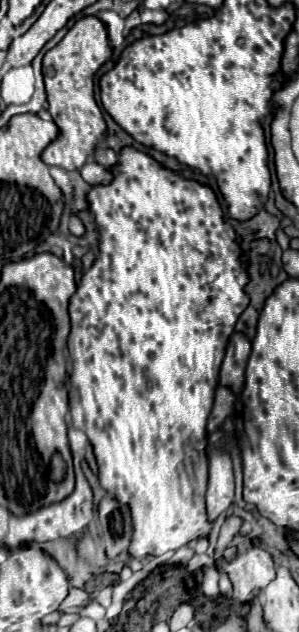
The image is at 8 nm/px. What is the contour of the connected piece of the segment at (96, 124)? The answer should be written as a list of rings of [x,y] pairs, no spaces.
[[[95,16],[79,18],[63,40],[45,52],[43,78],[49,114],[59,128],[57,138],[41,152],[41,160],[47,166],[59,166],[63,170],[79,170],[87,156],[97,148],[99,138],[105,136],[105,120],[93,96],[93,74],[111,58],[111,46],[103,22]]]

